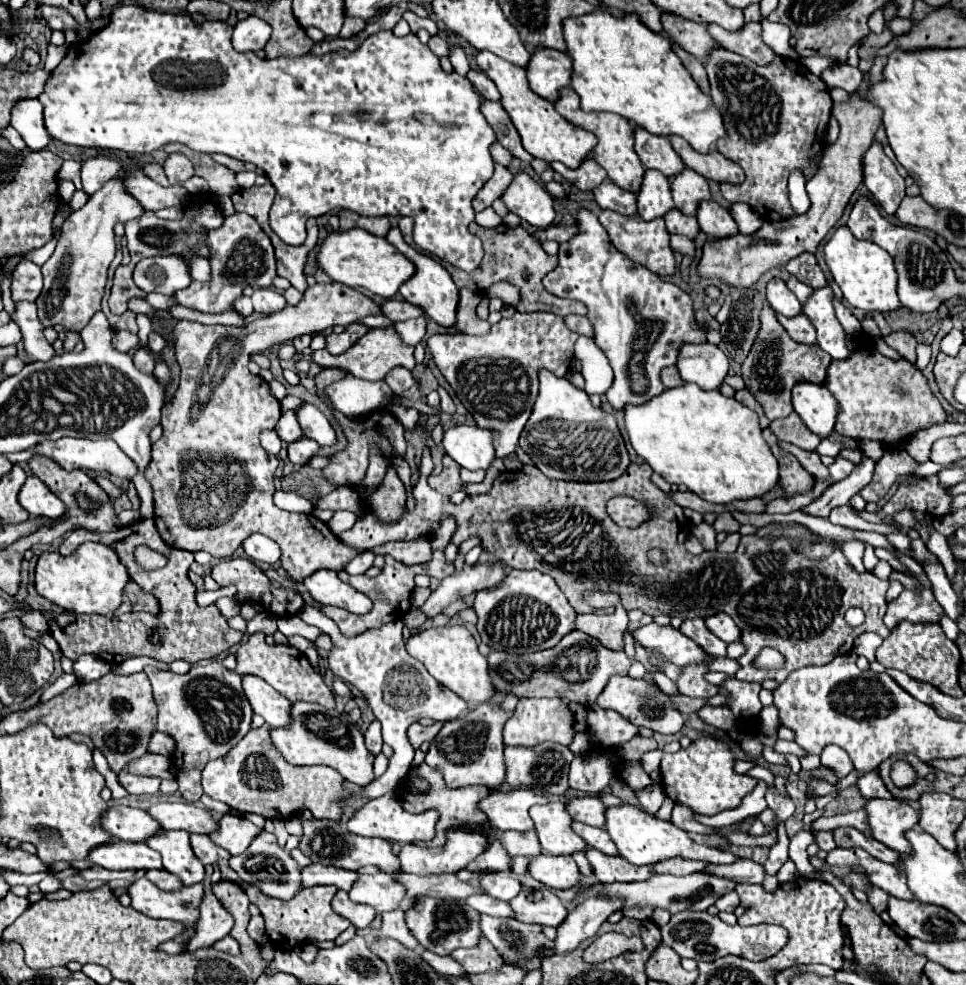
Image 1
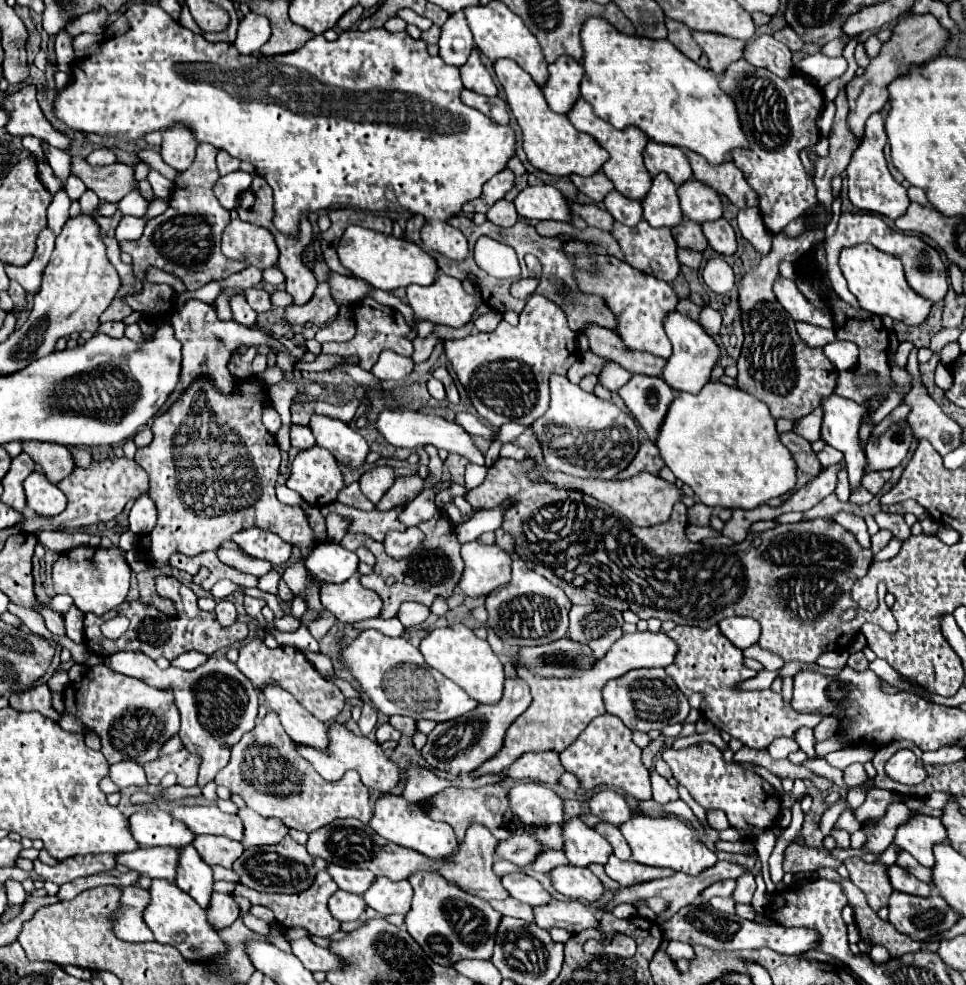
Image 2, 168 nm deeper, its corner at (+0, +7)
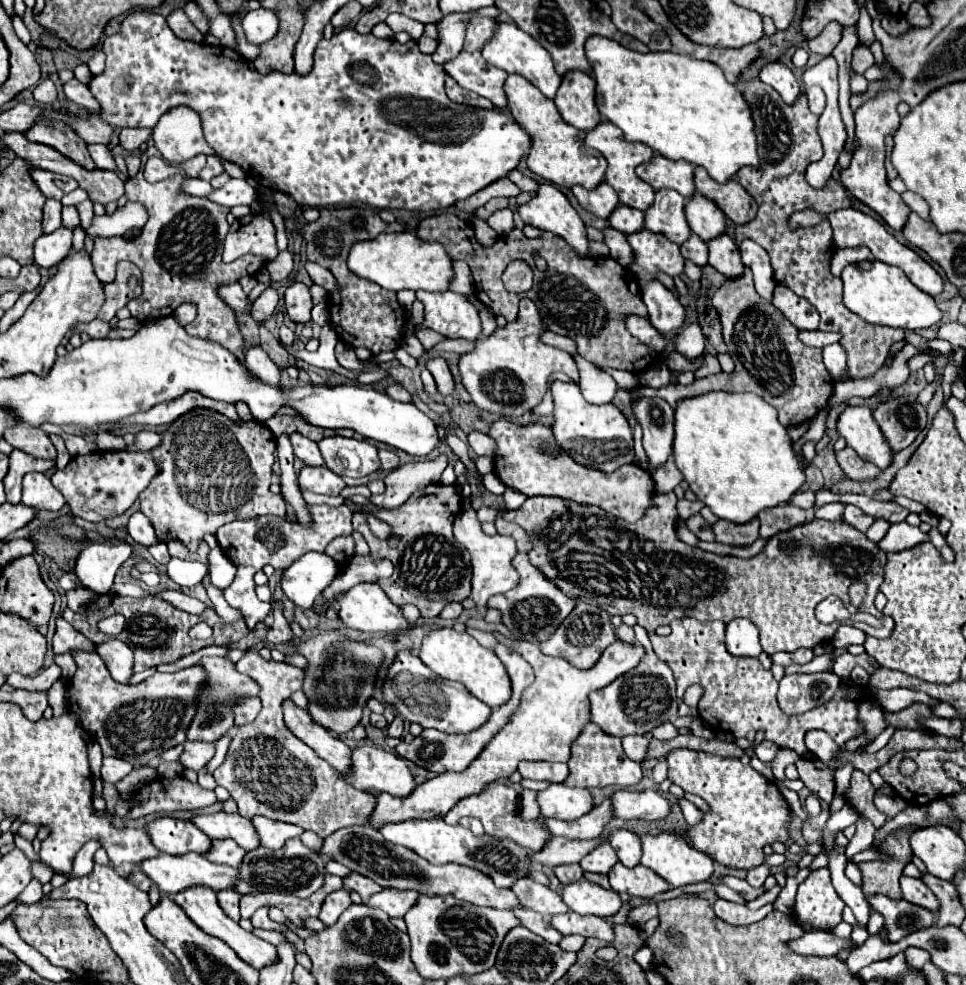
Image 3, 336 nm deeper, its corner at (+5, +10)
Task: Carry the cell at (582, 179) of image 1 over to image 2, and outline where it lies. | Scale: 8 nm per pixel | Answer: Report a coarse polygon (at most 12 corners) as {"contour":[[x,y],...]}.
{"contour":[[602,173],[570,175],[578,191],[602,201],[614,183]]}

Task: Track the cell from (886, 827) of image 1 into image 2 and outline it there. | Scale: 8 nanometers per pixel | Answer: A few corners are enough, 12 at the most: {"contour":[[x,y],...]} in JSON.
{"contour":[[916,813],[896,827],[894,845],[932,867],[932,845],[946,841],[936,817]]}

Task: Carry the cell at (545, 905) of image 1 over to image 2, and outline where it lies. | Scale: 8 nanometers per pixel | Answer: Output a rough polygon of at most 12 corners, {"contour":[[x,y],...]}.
{"contour":[[558,901],[534,907],[542,929],[562,927],[568,933],[598,925],[588,905]]}

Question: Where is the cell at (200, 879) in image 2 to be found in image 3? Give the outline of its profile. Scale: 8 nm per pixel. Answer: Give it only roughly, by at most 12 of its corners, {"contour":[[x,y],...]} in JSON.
{"contour":[[183,890],[173,900],[209,936],[253,968],[277,960],[275,946],[223,914],[213,890]]}

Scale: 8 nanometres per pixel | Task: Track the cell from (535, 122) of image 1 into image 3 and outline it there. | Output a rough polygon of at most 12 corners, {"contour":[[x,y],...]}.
{"contour":[[517,74],[511,116],[533,138],[527,166],[561,188],[593,190],[607,160]]}

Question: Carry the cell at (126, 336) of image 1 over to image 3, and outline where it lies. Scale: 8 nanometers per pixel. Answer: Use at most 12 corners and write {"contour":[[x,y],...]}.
{"contour":[[93,320],[73,328],[87,332],[89,338],[107,338],[111,326],[103,320]]}

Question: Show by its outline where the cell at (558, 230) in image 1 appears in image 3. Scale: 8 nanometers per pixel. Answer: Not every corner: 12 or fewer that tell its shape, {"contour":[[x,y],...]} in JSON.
{"contour":[[641,230],[627,236],[635,252],[629,268],[653,280],[683,272],[679,246]]}

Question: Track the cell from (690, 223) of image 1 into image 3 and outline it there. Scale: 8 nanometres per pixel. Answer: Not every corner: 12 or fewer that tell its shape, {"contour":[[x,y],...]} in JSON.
{"contour":[[691,238],[681,246],[685,260],[705,266],[709,250],[701,238]]}

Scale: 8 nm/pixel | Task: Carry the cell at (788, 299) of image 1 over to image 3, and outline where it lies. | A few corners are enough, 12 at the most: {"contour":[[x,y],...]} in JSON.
{"contour":[[777,286],[773,306],[799,330],[817,330],[809,300]]}

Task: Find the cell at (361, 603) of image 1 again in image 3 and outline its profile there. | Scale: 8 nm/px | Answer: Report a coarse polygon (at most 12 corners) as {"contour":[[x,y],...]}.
{"contour":[[379,584],[337,598],[353,630],[401,636],[413,628]]}

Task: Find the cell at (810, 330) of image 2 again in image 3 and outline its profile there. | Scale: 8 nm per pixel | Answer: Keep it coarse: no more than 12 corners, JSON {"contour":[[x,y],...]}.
{"contour":[[803,330],[799,338],[807,346],[823,348],[841,340],[837,332]]}

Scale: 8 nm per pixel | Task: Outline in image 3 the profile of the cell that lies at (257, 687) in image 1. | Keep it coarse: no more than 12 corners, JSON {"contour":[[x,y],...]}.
{"contour":[[291,700],[283,704],[287,728],[341,774],[353,750],[313,722]]}

